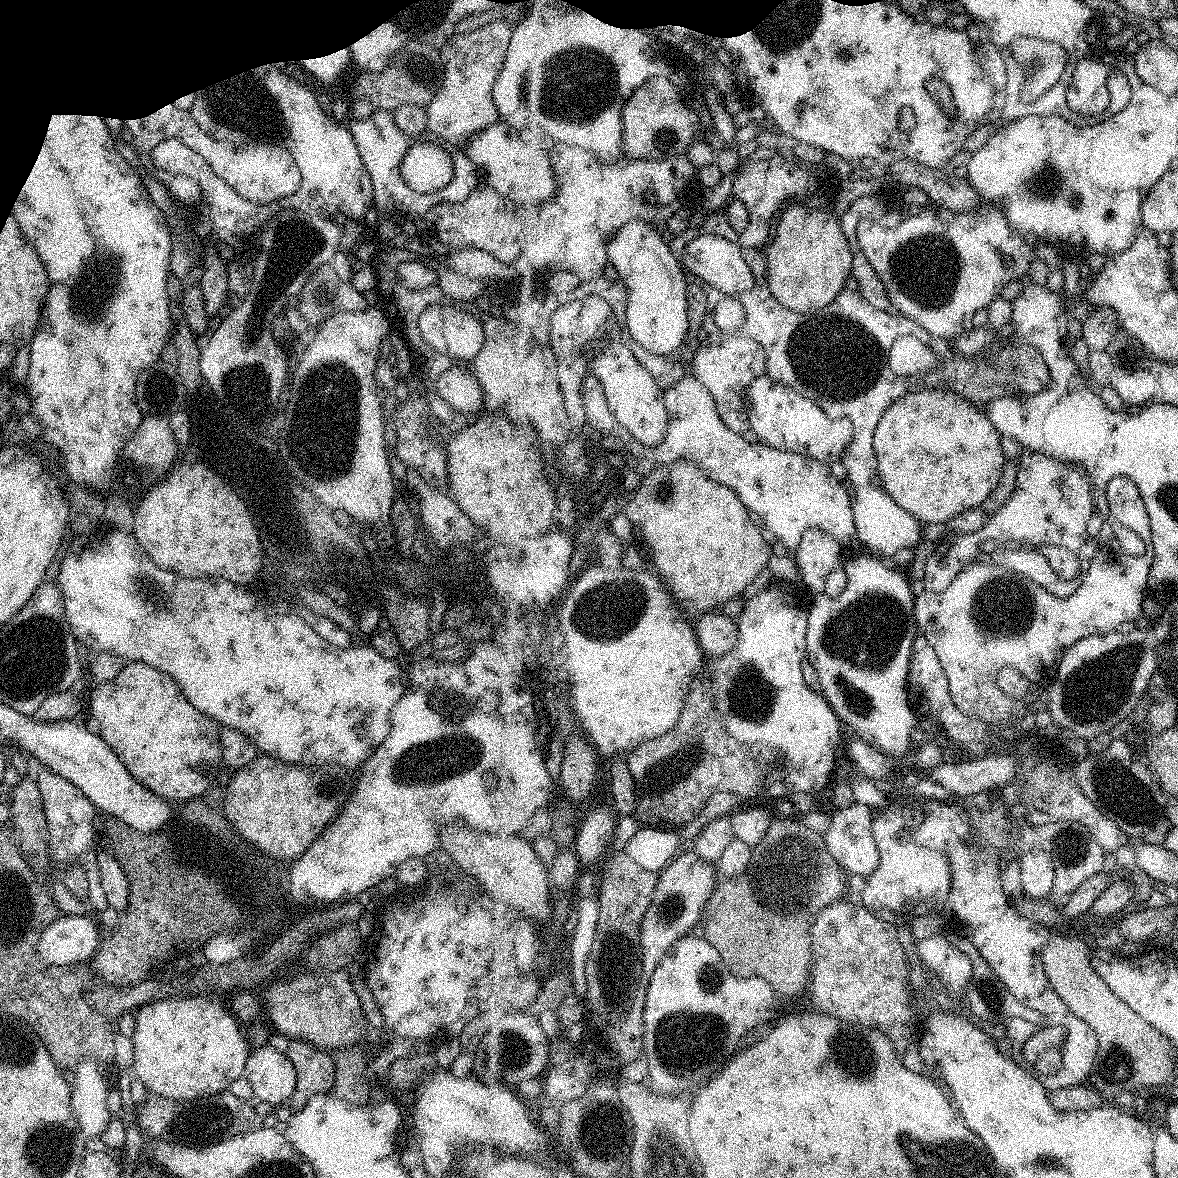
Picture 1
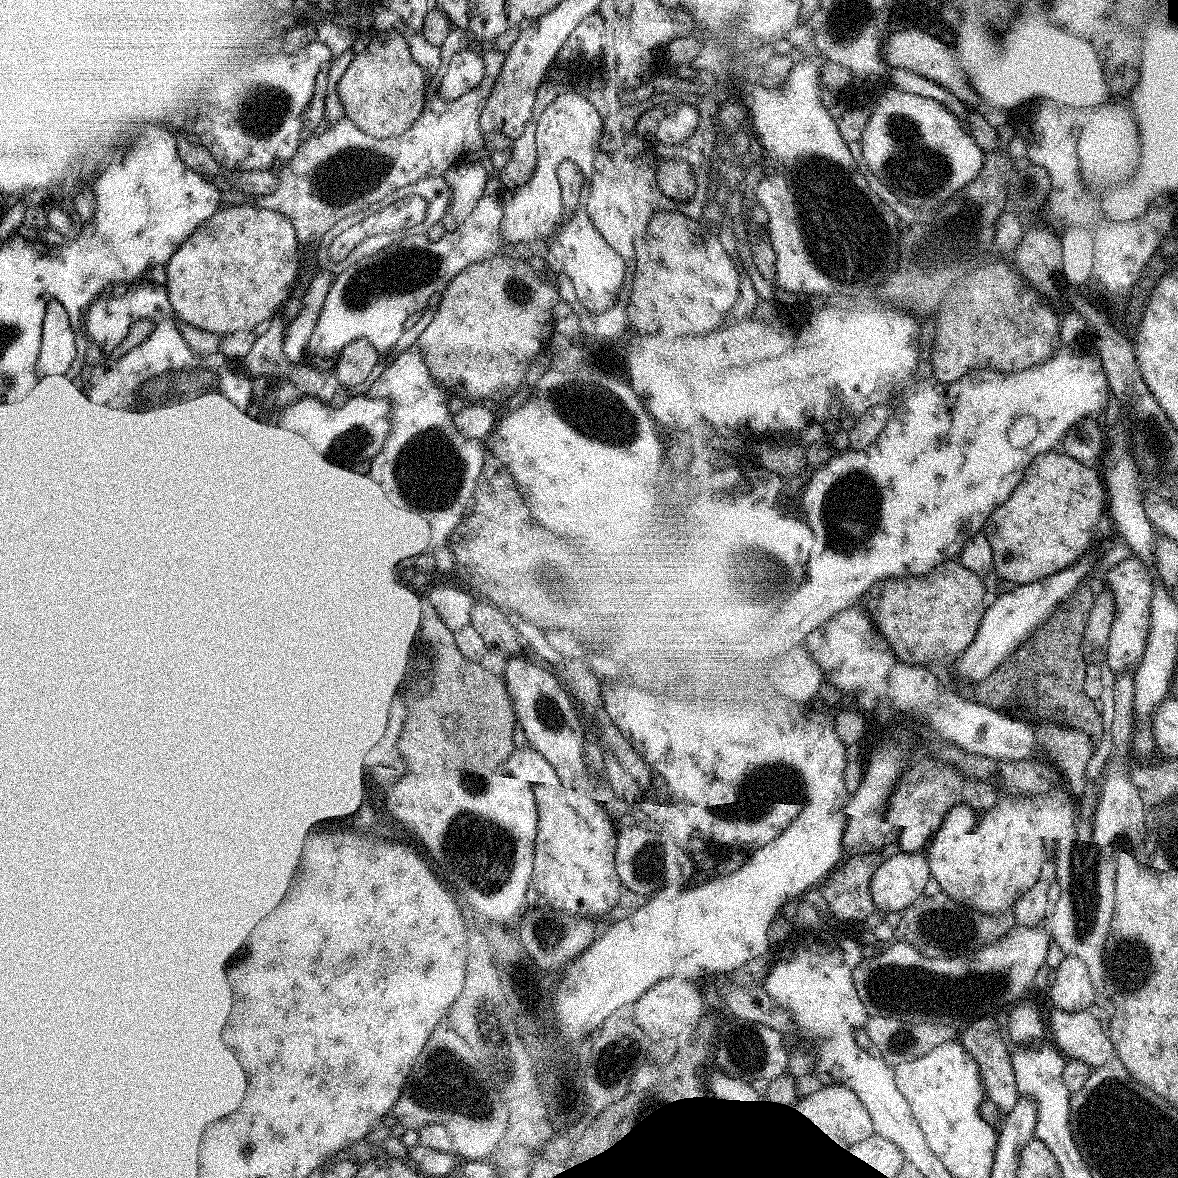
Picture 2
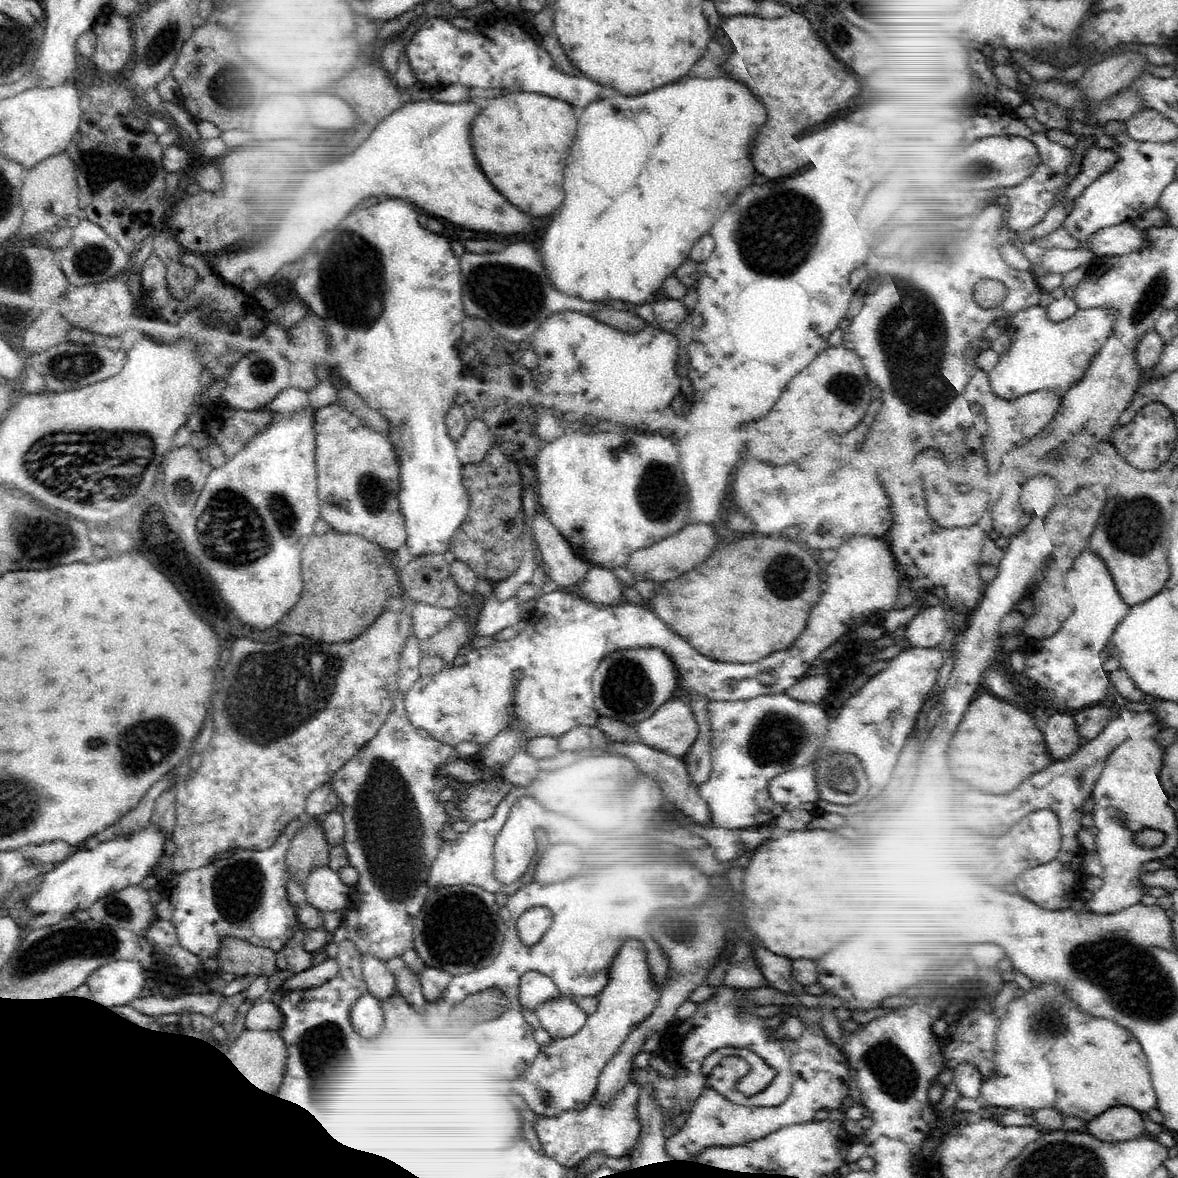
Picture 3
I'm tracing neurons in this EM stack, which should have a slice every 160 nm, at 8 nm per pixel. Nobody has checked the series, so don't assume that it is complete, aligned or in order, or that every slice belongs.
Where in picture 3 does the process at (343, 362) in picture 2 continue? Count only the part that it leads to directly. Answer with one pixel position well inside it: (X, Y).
(673, 730)

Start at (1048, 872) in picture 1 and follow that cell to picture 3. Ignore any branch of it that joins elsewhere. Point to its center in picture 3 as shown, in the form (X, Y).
(323, 892)

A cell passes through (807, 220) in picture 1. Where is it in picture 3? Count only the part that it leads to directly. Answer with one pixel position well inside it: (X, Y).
(997, 747)

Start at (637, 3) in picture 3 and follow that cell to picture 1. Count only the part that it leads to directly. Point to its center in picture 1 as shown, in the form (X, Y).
(171, 749)

